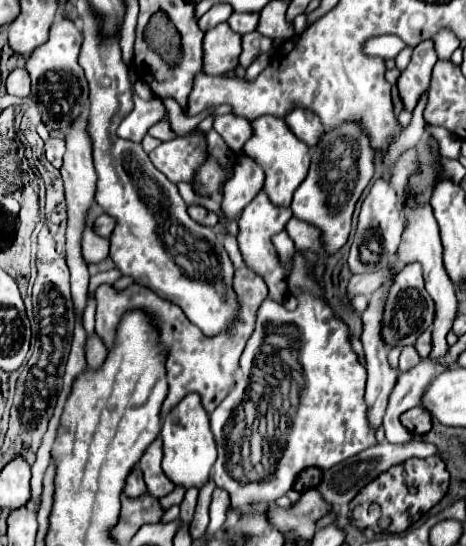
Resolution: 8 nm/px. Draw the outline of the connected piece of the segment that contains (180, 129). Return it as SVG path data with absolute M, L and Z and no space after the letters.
M173 98L163 99L164 106L168 111L169 122L172 130L178 136L186 136L194 131L199 123L209 117L213 112L214 108L210 107L202 113L192 117L186 117L181 106Z

